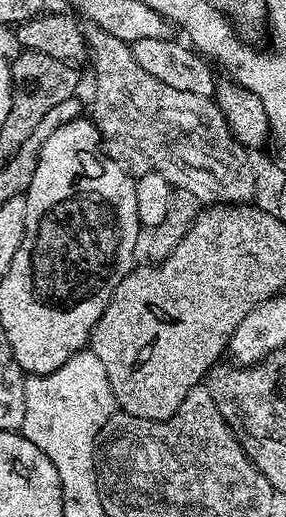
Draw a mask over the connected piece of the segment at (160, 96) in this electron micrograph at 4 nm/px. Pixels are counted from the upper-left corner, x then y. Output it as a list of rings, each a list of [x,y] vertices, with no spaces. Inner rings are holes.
[[[87,24],[84,32],[86,35],[88,61],[91,66],[94,64],[94,114],[92,114],[92,120],[95,127],[98,128],[98,136],[102,139],[105,156],[109,157],[111,161],[120,163],[120,167],[124,167],[127,173],[131,175],[162,173],[164,179],[168,179],[168,183],[174,189],[192,191],[192,195],[196,195],[198,202],[206,207],[211,205],[241,205],[255,200],[254,165],[250,162],[250,157],[252,157],[251,150],[234,138],[228,123],[224,119],[224,115],[220,111],[217,100],[204,95],[192,95],[192,91],[176,91],[176,87],[168,87],[168,83],[160,83],[160,79],[154,78],[153,75],[148,75],[148,71],[144,71],[144,67],[140,67],[140,63],[136,63],[136,59],[132,59],[132,51],[129,44],[116,39],[116,35],[108,35],[108,31],[100,31],[100,27],[92,24]]]

